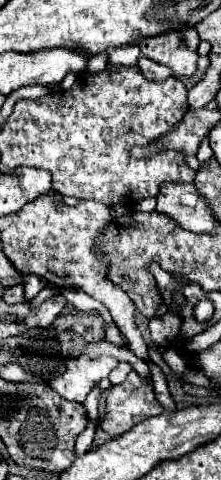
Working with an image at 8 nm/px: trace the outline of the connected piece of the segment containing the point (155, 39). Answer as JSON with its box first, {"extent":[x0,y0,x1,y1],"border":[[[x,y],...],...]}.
{"extent":[140,27,200,77],"border":[[[194,27],[168,31],[142,39],[140,51],[144,57],[162,63],[174,71],[176,77],[190,77],[196,71],[200,37]]]}

